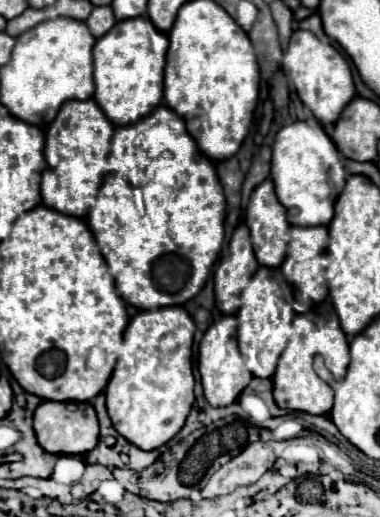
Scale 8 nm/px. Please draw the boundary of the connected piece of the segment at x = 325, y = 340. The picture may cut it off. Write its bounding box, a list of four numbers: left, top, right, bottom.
[272,300,350,416]

